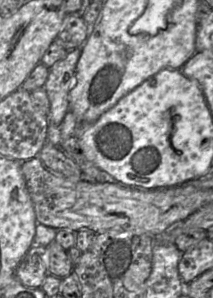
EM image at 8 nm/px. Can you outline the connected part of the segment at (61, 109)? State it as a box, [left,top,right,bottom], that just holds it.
[43,48,81,145]

